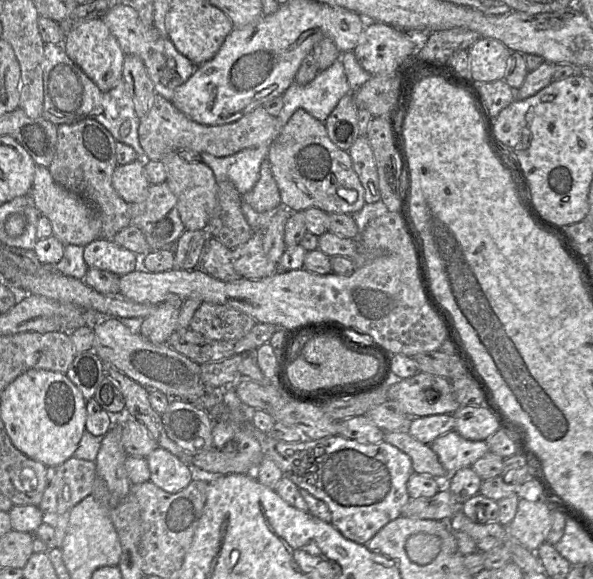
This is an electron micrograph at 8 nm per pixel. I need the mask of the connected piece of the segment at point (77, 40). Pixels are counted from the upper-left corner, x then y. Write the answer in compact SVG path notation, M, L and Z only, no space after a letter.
M101 18L92 19L75 26L65 36L62 46L69 58L101 91L110 91L122 80L125 53Z

